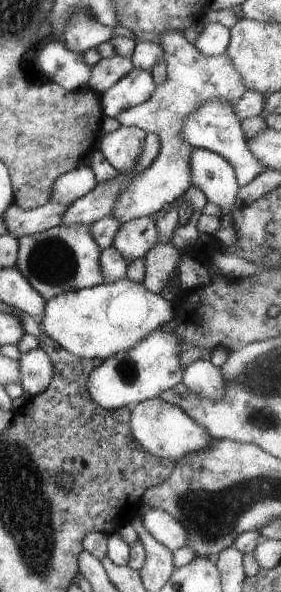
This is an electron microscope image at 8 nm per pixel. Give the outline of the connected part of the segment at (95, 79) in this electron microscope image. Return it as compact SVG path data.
M116 54L109 58L101 58L91 67L86 88L92 89L99 95L120 81L132 69L132 64L130 64L128 57L120 57Z

